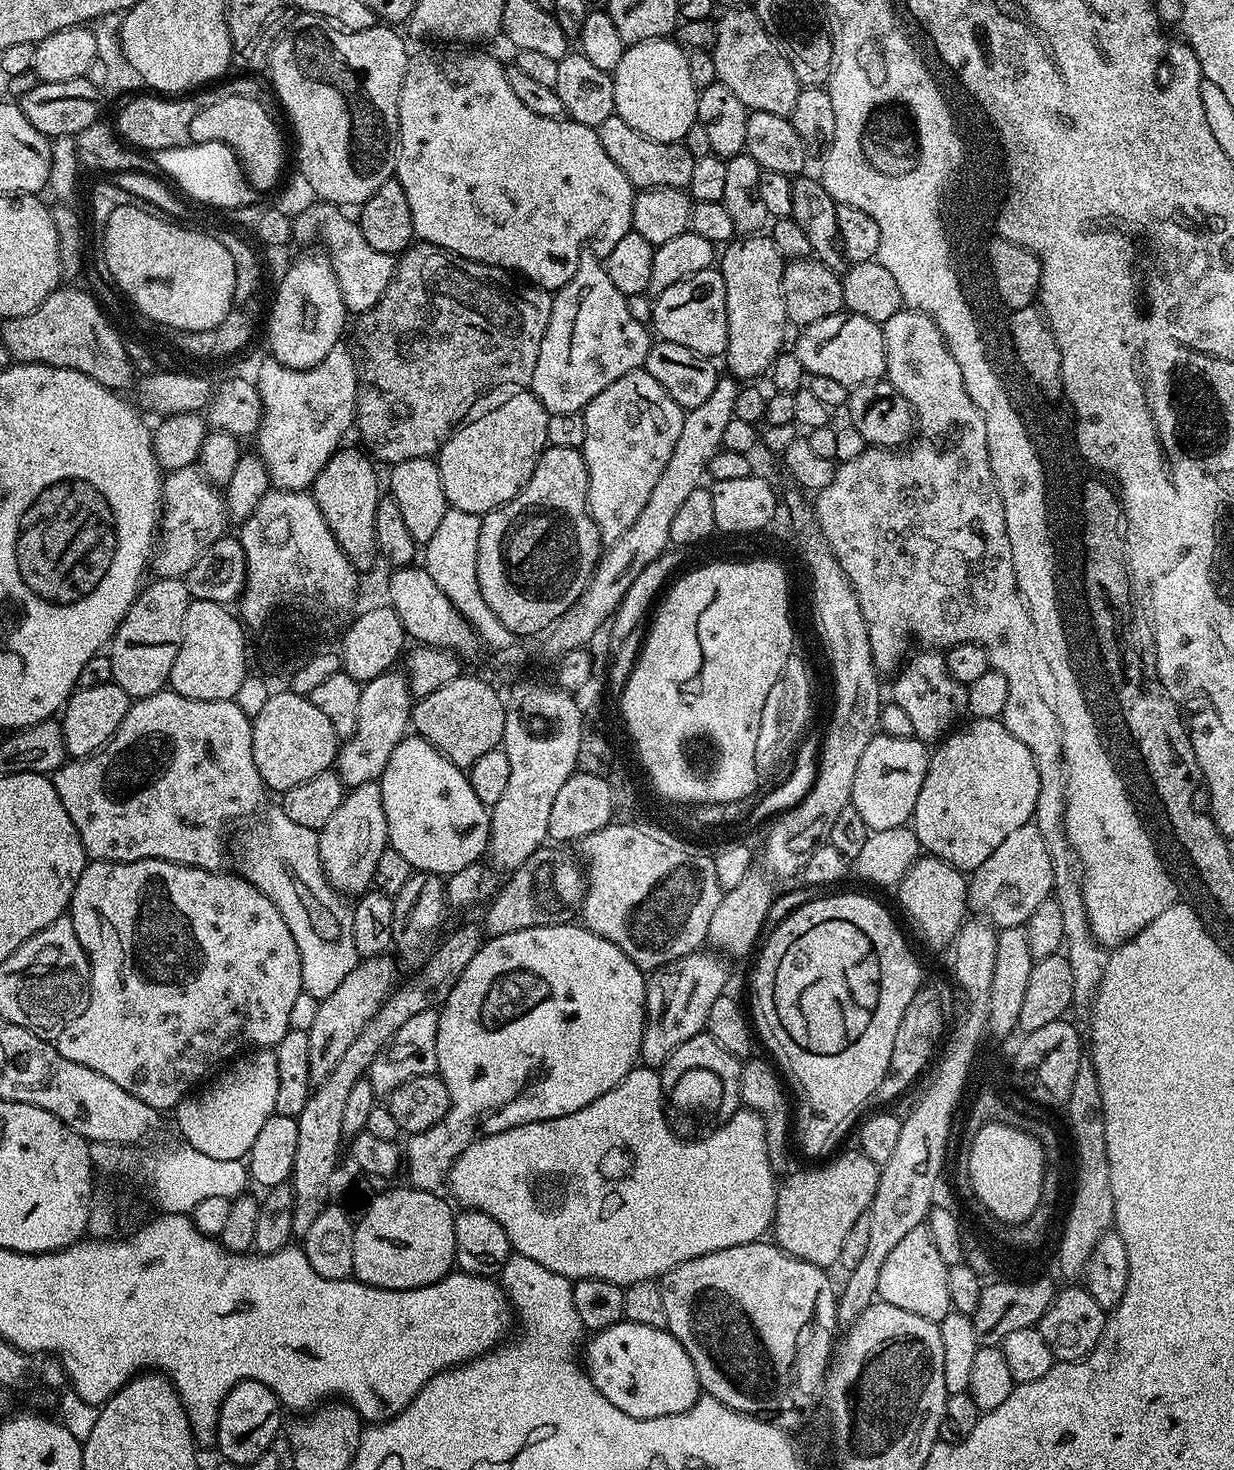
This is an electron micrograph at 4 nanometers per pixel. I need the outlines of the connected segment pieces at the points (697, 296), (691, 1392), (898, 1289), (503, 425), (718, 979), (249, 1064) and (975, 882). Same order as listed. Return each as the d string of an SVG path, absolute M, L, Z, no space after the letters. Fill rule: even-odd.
M719 267L698 270L674 286L666 286L652 300L652 323L655 335L662 340L678 342L686 350L709 358L723 357L727 350L726 285Z
M623 1319L591 1339L582 1348L582 1367L590 1382L622 1414L639 1420L662 1418L682 1414L700 1399L702 1389L694 1362L690 1362L690 1354L686 1354L682 1342L675 1340L671 1332Z
M927 1227L912 1230L890 1252L878 1274L876 1296L883 1303L910 1310L910 1314L918 1314L927 1320L938 1322L946 1318L952 1308L948 1289L948 1265L942 1262L942 1254L938 1254L938 1246L934 1246Z
M516 390L509 400L501 399L496 407L484 415L469 419L459 425L452 436L441 446L438 463L442 474L442 490L446 494L449 505L470 514L481 515L500 508L510 502L530 482L530 474L534 474L534 466L538 466L538 458L549 447L546 438L546 422L550 413L542 406L537 396L528 390Z
M704 951L691 952L660 968L651 969L647 977L644 985L644 1029L640 1043L640 1060L649 1068L659 1069L666 1062L666 1058L670 1058L670 1054L674 1054L674 1050L682 1046L682 1042L687 1042L689 1038L705 1031L708 1027L710 1006L714 1006L714 1002L718 1002L718 998L725 995L727 988L724 987L728 984L728 968L723 964L725 961L715 951Z
M245 1051L220 1074L209 1088L201 1087L176 1105L176 1128L184 1135L181 1136L183 1143L198 1150L198 1154L206 1154L206 1158L244 1160L250 1146L254 1146L254 1138L258 1138L262 1126L266 1126L276 1111L278 1062L275 1051Z
M1032 822L1009 834L1006 842L1002 842L1002 846L998 846L998 850L994 850L968 880L969 909L996 930L1021 927L1043 900L1052 895L1050 854L1042 834Z

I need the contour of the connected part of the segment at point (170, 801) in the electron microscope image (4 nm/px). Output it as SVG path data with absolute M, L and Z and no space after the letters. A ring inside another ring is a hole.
M171 690L129 703L122 726L104 747L91 756L69 759L51 773L50 779L92 860L138 862L154 858L209 870L225 867L224 835L228 827L235 820L259 813L266 795L258 766L254 766L252 720L235 700L202 702L182 698Z

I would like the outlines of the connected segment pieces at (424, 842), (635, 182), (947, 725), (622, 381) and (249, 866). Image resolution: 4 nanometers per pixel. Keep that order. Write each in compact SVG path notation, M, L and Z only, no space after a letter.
M409 734L390 754L390 762L386 762L386 770L378 781L382 790L382 804L386 810L386 826L388 842L412 869L418 872L432 872L435 876L445 878L458 870L477 863L488 851L490 838L489 805L483 804L474 794L474 786L468 781L468 772L454 766L429 740L421 736Z
M615 114L606 118L606 122L602 122L595 130L598 134L598 142L602 142L602 150L606 150L606 154L610 154L614 166L618 166L618 170L622 170L622 174L626 174L633 189L687 189L696 160L690 154L690 150L686 150L683 142L679 144L654 142L650 138L638 134L638 130L634 130L634 126L626 126L626 122L622 122L622 118Z
M920 650L914 656L895 673L896 681L892 684L890 700L891 703L902 706L902 711L910 718L914 726L912 736L915 739L940 742L957 727L956 719L967 713L968 690L947 672L947 662L939 651Z
M637 370L622 374L618 382L610 382L598 398L587 404L583 413L586 442L582 451L588 467L588 513L598 526L601 541L609 545L634 526L634 518L638 518L649 501L650 492L674 451L686 412L648 372Z
M276 806L266 812L261 824L246 829L236 840L238 872L278 906L286 926L290 926L290 934L294 934L294 942L298 942L302 990L324 1000L338 990L338 982L358 963L353 905L326 878L318 852L317 829L290 822L283 807Z

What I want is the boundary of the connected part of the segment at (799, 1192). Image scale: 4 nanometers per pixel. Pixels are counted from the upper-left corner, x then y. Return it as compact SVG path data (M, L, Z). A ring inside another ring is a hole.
M862 1151L843 1152L832 1158L837 1160L824 1162L829 1164L821 1168L796 1172L785 1180L783 1177L776 1194L776 1213L770 1229L771 1235L776 1235L774 1243L777 1248L823 1269L839 1261L842 1242L846 1242L850 1226L854 1226L854 1222L869 1211L875 1190L878 1189L878 1165L866 1158Z

